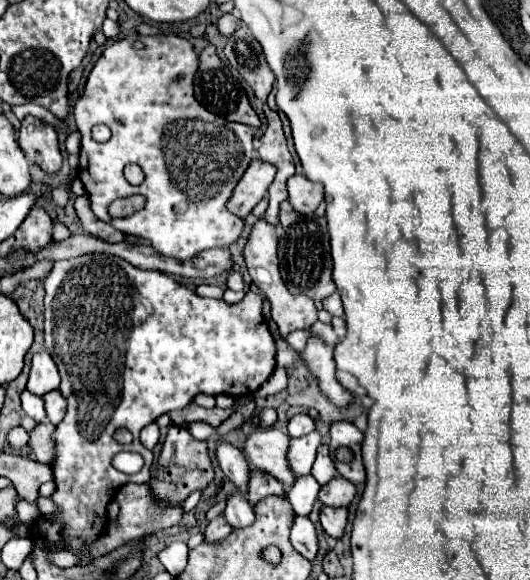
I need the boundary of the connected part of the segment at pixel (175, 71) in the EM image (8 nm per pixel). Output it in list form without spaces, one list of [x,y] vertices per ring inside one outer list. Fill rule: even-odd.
[[[132,34],[114,44],[110,44],[96,66],[92,68],[84,94],[74,106],[76,126],[82,134],[82,150],[80,150],[80,166],[78,178],[84,182],[94,214],[100,220],[114,224],[124,234],[142,236],[150,240],[152,248],[164,256],[176,260],[190,260],[198,256],[202,250],[210,248],[226,248],[236,242],[244,230],[244,220],[226,210],[226,202],[230,200],[236,184],[240,182],[244,170],[252,160],[252,128],[238,122],[228,122],[222,116],[208,112],[194,98],[194,76],[198,72],[198,54],[192,44],[180,36],[142,36]],[[80,122],[100,122],[112,130],[112,138],[104,144],[96,142],[90,134],[96,124],[80,124]],[[138,164],[144,170],[144,182],[140,186],[132,186],[124,178],[124,166]],[[142,194],[146,196],[146,206],[134,212],[128,218],[110,218],[108,204],[120,196]]]

